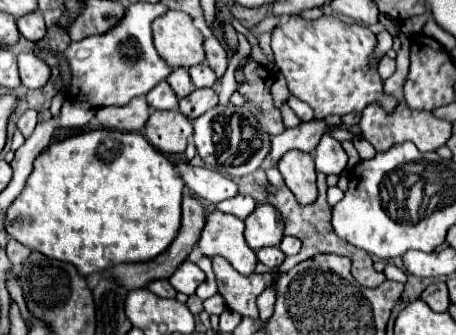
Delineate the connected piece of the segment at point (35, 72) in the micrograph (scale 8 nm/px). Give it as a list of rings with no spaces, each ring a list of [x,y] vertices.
[[[21,53],[17,59],[19,59],[19,77],[21,77],[21,83],[25,87],[37,89],[49,81],[51,69],[45,61],[37,59],[33,53],[29,53],[29,55]]]

